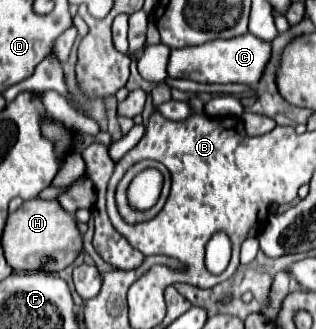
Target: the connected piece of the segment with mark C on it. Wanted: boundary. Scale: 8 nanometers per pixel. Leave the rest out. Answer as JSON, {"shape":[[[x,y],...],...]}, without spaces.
{"shape":[[[245,33],[233,39],[207,41],[205,45],[195,45],[189,49],[173,49],[167,73],[169,77],[183,77],[197,83],[243,83],[253,87],[261,81],[269,61],[271,61],[271,43],[257,39],[251,33]]]}

